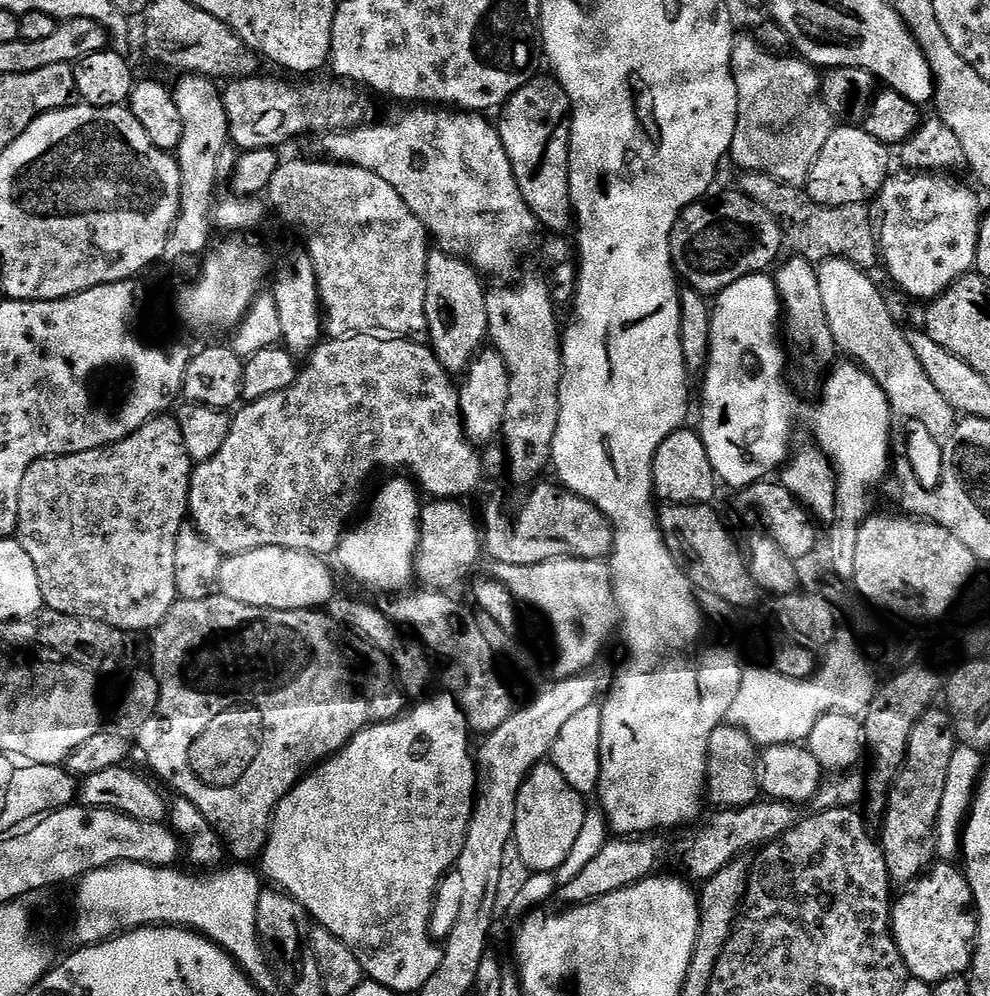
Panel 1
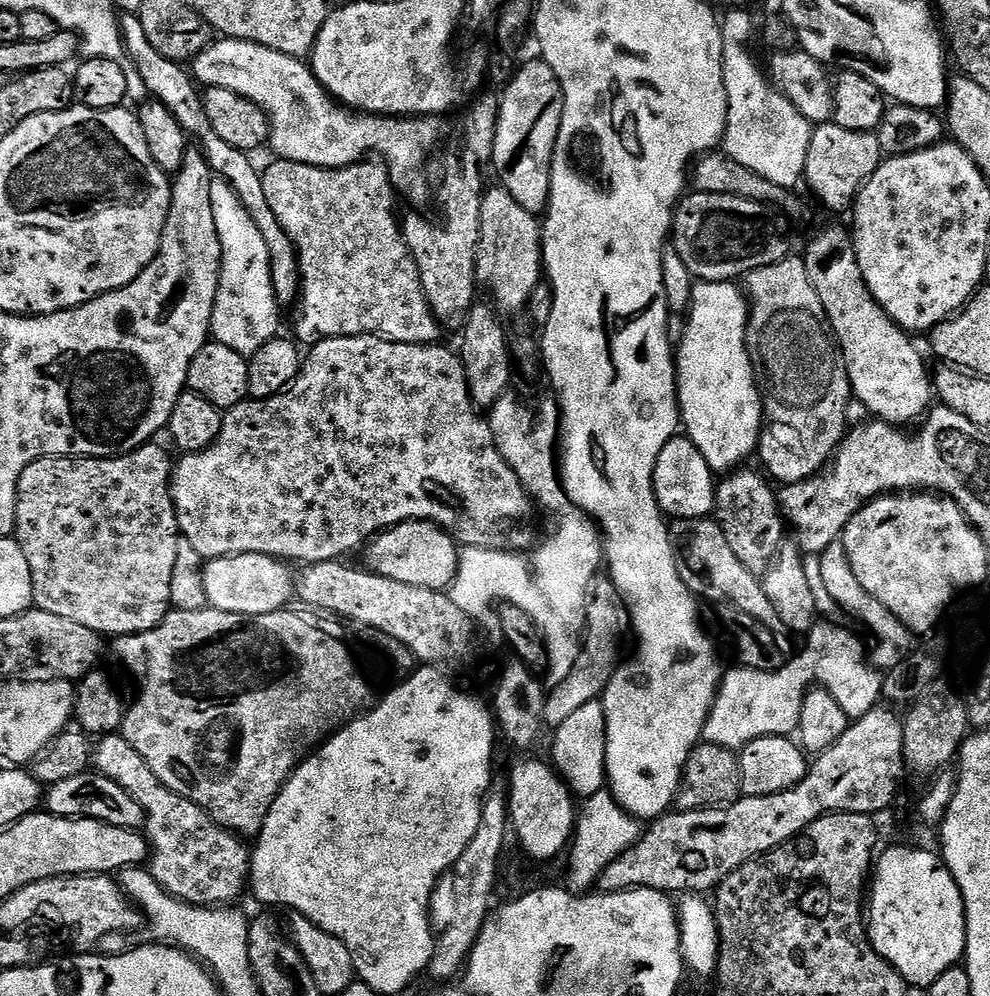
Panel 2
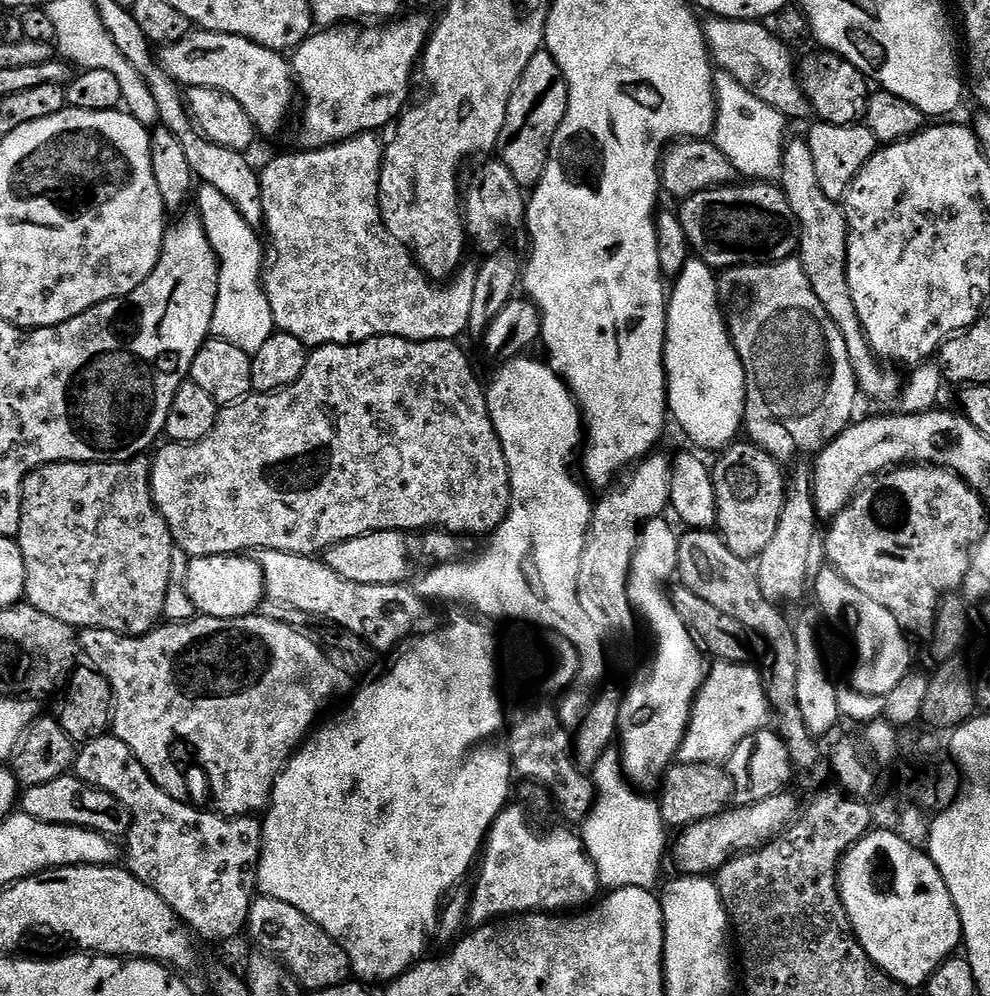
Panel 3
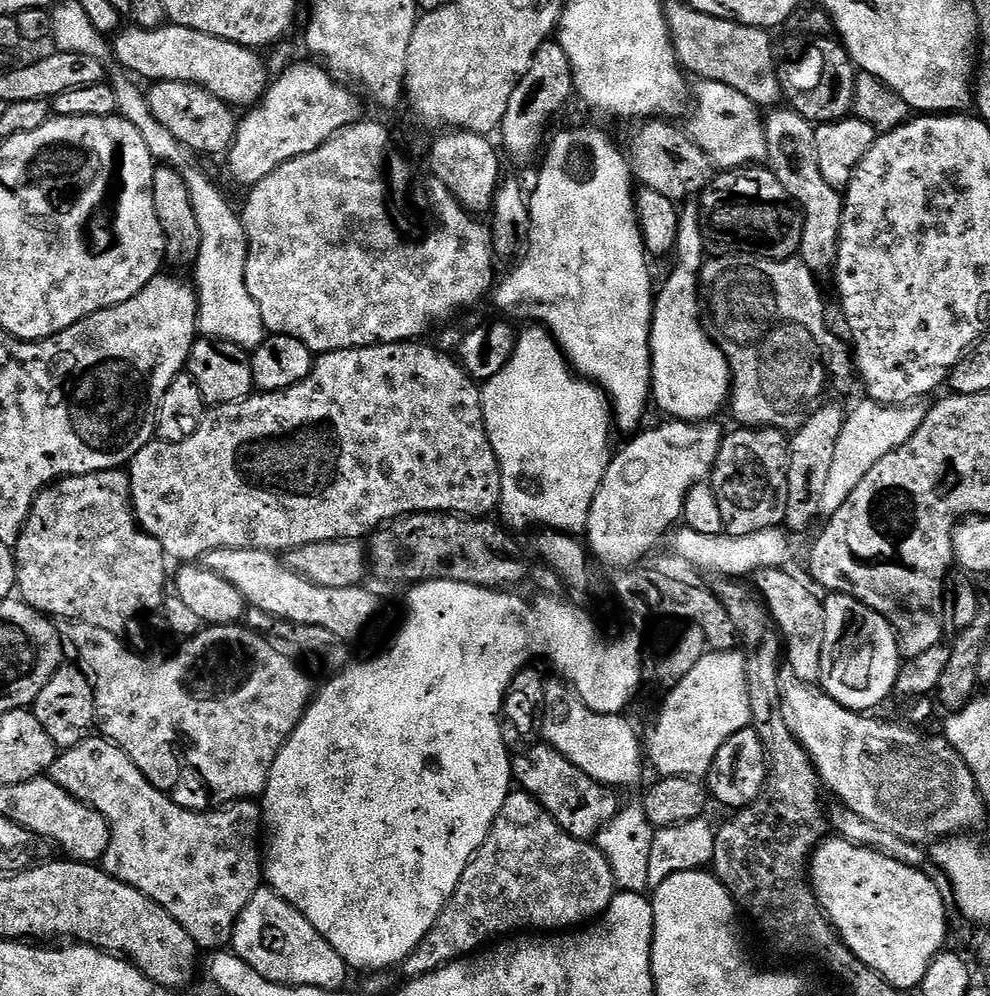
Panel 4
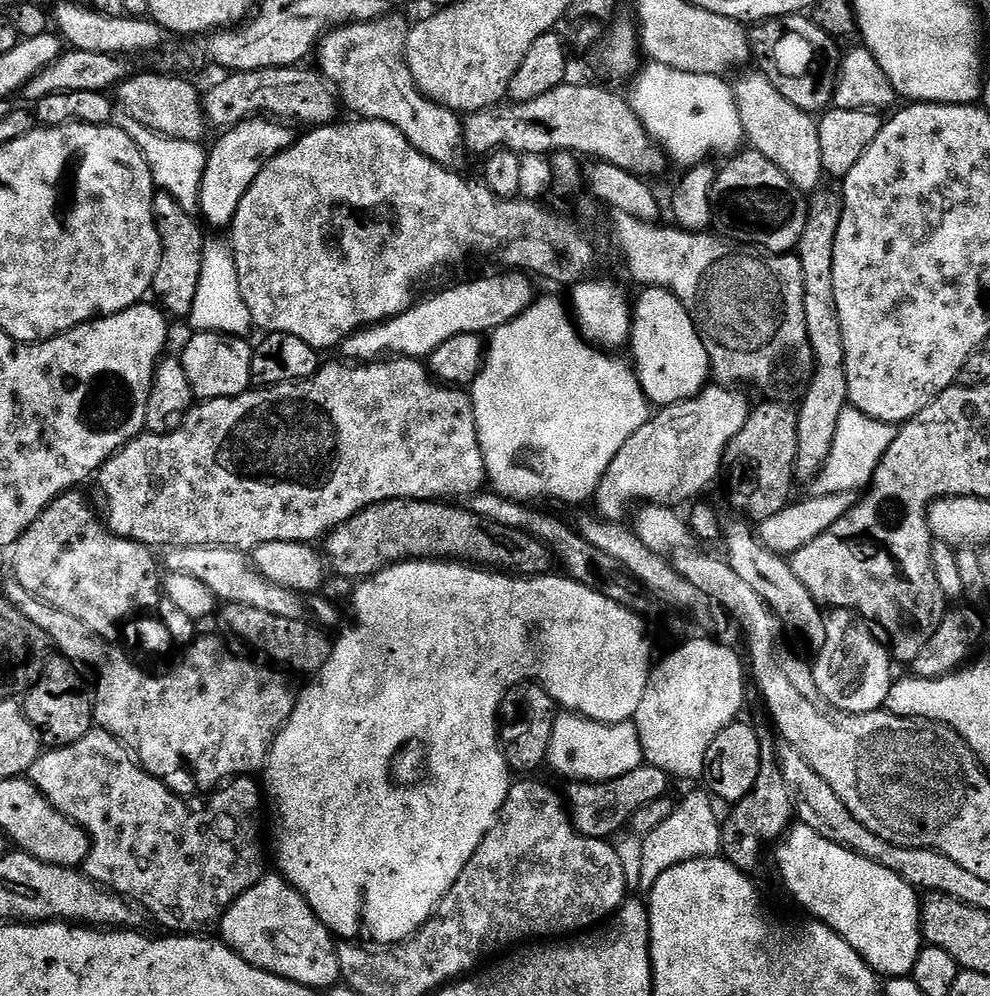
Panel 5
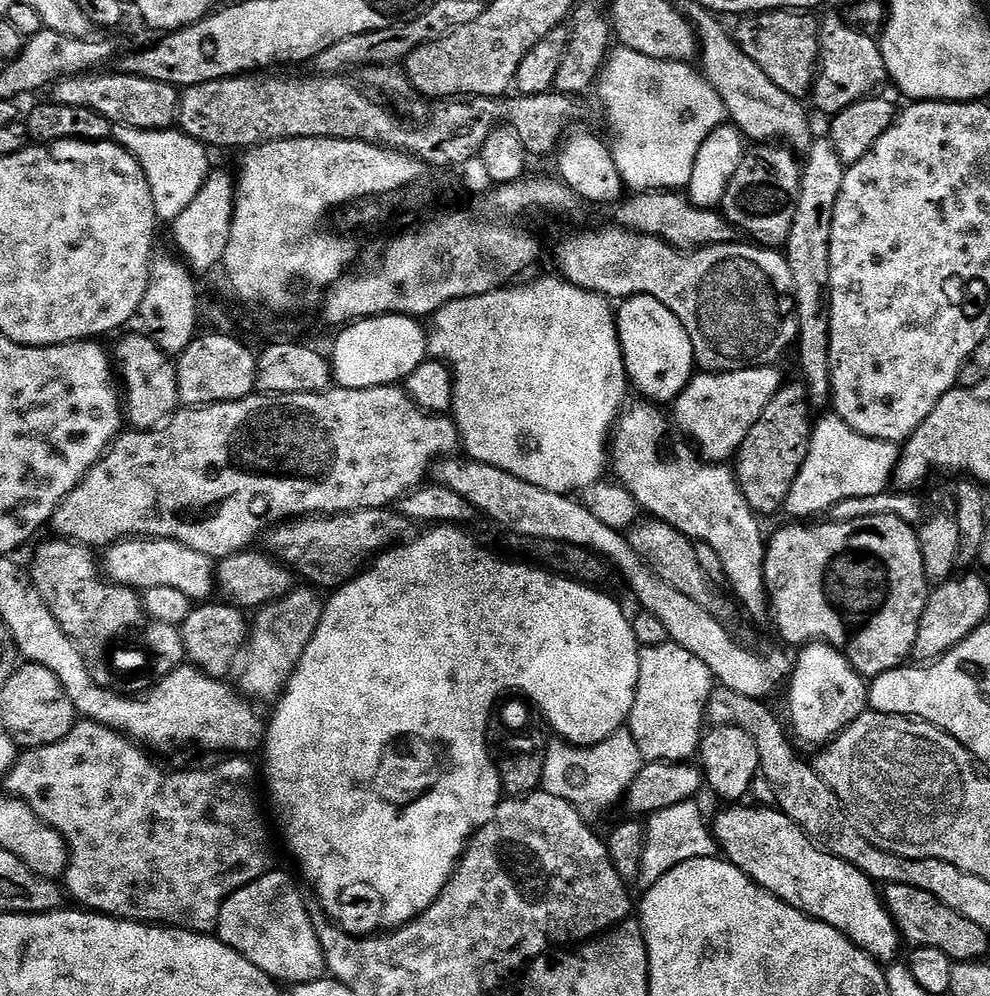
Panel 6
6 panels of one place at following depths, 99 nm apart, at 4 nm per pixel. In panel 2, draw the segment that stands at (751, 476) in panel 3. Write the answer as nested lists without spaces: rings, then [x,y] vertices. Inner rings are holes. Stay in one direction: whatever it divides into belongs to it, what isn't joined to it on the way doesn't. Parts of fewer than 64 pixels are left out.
[[[747,467],[733,471],[725,480],[721,479],[717,483],[714,519],[720,525],[722,534],[726,534],[726,542],[730,542],[730,550],[734,550],[734,555],[742,562],[742,566],[746,566],[751,572],[763,574],[771,568],[780,553],[780,545],[785,543],[786,521],[780,511],[777,489],[770,483],[769,477],[763,471],[751,472]]]

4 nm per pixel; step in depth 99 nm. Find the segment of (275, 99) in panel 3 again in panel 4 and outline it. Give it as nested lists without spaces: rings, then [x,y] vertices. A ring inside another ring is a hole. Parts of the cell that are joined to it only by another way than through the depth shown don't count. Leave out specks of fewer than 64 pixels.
[[[163,24],[157,28],[127,28],[121,29],[113,37],[112,54],[126,68],[125,71],[134,72],[132,74],[139,79],[196,84],[234,108],[253,107],[267,92],[270,75],[255,49],[177,24]]]

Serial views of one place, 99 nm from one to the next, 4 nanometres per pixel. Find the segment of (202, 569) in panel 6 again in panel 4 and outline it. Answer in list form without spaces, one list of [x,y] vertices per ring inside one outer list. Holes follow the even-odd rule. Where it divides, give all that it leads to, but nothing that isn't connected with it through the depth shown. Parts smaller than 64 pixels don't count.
[[[219,548],[205,552],[203,567],[226,578],[234,590],[242,594],[245,605],[266,610],[278,620],[289,620],[302,626],[322,626],[330,634],[338,634],[346,642],[367,626],[376,612],[376,596],[368,586],[334,590],[331,586],[318,586],[298,574],[277,553],[257,548]]]

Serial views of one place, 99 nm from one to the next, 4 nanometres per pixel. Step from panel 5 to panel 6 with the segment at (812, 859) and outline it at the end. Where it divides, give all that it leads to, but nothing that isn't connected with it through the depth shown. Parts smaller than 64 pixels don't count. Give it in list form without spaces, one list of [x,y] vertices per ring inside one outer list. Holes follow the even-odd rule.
[[[744,806],[725,807],[728,809],[718,813],[716,820],[714,816],[719,851],[735,868],[799,912],[834,926],[881,965],[891,965],[899,957],[896,955],[902,949],[900,931],[872,879],[842,858],[825,852],[775,807],[740,807]]]

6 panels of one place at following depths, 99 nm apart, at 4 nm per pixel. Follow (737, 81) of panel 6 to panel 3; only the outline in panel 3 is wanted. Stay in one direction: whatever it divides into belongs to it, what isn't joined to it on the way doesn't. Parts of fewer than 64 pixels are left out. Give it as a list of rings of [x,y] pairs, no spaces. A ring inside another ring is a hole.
[[[789,139],[785,143],[778,184],[783,188],[786,202],[790,202],[790,210],[794,210],[794,218],[800,227],[798,249],[800,265],[806,270],[806,278],[810,278],[810,286],[814,286],[814,294],[818,294],[818,302],[822,302],[834,326],[838,326],[842,338],[846,338],[846,354],[850,354],[859,391],[863,395],[865,392],[872,400],[895,401],[902,388],[901,381],[896,381],[895,374],[884,369],[887,367],[881,363],[868,345],[868,339],[860,329],[858,314],[854,310],[854,298],[850,298],[846,270],[848,223],[844,217],[844,209],[837,201],[826,198],[826,194],[822,194],[822,186],[818,186],[818,174],[814,167],[814,158],[810,155],[807,139]]]

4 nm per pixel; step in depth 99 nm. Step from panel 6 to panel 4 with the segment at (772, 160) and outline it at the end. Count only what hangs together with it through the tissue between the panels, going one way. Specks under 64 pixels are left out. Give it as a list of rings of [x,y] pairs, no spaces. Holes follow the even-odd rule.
[[[749,166],[721,171],[713,175],[708,187],[698,197],[700,229],[709,245],[717,244],[720,250],[743,250],[753,256],[765,256],[768,260],[790,260],[800,251],[804,217],[786,194],[782,182],[774,178],[767,166]]]

